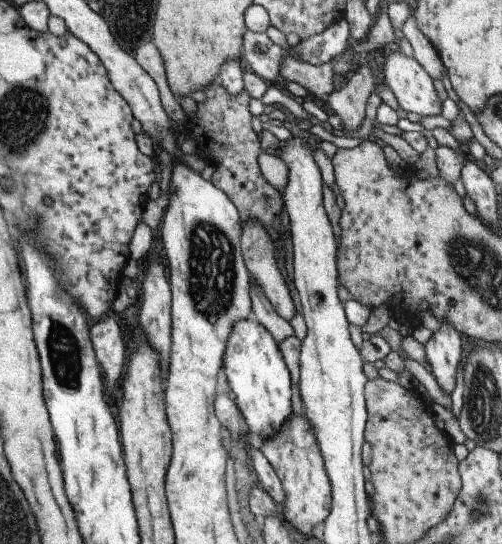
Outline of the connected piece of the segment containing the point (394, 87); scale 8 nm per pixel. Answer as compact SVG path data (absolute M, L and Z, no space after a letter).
M386 51L384 53L383 75L385 85L389 87L399 107L409 114L418 114L419 117L439 115L443 102L439 100L434 88L434 80L431 79L425 70L414 60L412 56L402 52Z

